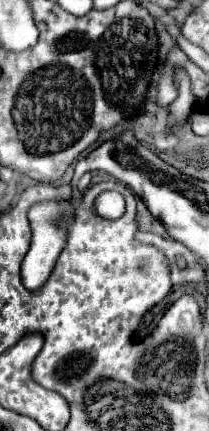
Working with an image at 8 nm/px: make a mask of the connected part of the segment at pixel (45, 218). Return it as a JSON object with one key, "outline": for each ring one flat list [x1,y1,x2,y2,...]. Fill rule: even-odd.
{"outline":[[43,202,43,204,37,204,29,210,33,240,31,240,29,252,23,260,23,266,21,266,21,278,23,278,23,284,27,290,39,290,47,282,47,278,55,266,55,260,65,246,65,230,61,228,61,222,65,220,65,212,67,212,65,202,59,202,59,204]]}

